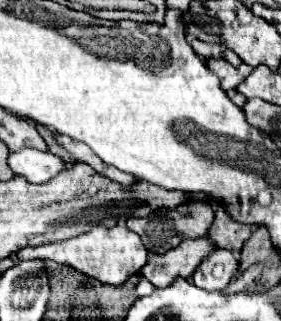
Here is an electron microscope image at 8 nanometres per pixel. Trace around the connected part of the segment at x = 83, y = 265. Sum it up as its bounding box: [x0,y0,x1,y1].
[17,226,147,284]

